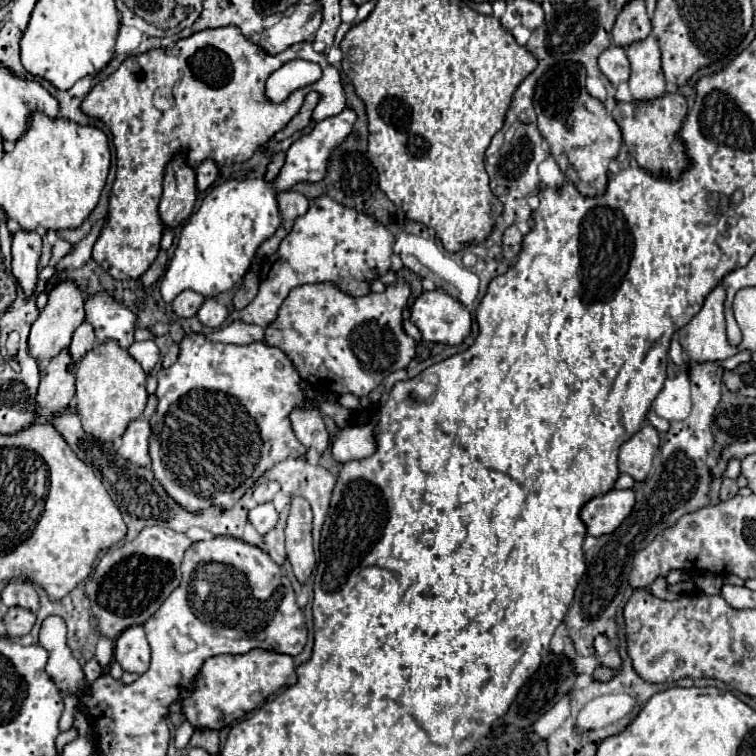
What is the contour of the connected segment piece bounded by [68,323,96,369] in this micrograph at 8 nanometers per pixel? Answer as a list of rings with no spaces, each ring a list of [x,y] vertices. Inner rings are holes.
[[[82,323],[76,331],[74,331],[74,337],[72,337],[72,345],[70,345],[70,357],[72,357],[72,365],[70,369],[74,369],[82,357],[96,345],[96,339],[94,339],[94,329],[88,325],[88,323]]]

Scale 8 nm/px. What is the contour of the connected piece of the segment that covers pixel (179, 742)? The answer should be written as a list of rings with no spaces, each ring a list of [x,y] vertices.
[[[184,721],[178,729],[176,729],[176,737],[174,737],[174,745],[178,747],[178,749],[184,749],[186,745],[188,745],[188,741],[190,741],[190,737],[192,737],[192,733],[194,733],[194,727],[188,723],[188,721]]]

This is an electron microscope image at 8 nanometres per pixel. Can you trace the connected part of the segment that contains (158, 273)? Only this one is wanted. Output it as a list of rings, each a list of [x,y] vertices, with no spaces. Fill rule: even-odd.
[[[160,249],[158,253],[158,259],[150,265],[150,269],[142,275],[142,283],[146,285],[146,287],[150,287],[150,285],[154,285],[160,277],[162,277],[162,273],[164,273],[164,269],[166,269],[168,263],[168,255],[167,252],[163,249]]]

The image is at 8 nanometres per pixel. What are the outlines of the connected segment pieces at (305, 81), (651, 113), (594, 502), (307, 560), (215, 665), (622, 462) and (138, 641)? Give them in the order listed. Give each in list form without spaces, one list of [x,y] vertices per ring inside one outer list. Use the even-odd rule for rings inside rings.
[[[294,59],[282,65],[278,71],[274,71],[274,75],[270,75],[270,79],[266,81],[266,95],[268,99],[274,99],[274,103],[278,103],[286,99],[290,91],[298,87],[306,87],[318,81],[320,77],[322,77],[322,69],[316,63]]]
[[[666,93],[662,99],[654,99],[654,103],[616,103],[616,109],[612,111],[612,117],[624,135],[630,157],[634,157],[634,161],[650,175],[662,173],[666,179],[678,179],[682,171],[690,167],[686,147],[680,139],[680,127],[686,115],[688,103],[680,93]]]
[[[612,489],[606,495],[590,499],[582,507],[580,519],[584,521],[588,535],[600,537],[600,535],[612,533],[622,523],[622,519],[630,515],[632,507],[634,507],[632,489],[624,489],[624,491]]]
[[[292,499],[286,525],[286,553],[296,579],[306,583],[316,565],[312,547],[312,509],[306,499]]]
[[[254,649],[246,655],[210,657],[194,681],[194,691],[182,693],[184,715],[196,729],[224,729],[254,711],[270,693],[294,683],[294,659],[284,653]]]
[[[644,423],[644,427],[620,447],[618,453],[620,473],[630,475],[634,481],[644,481],[652,467],[658,445],[660,445],[658,431],[652,425]]]
[[[142,625],[126,629],[116,637],[114,659],[122,665],[124,671],[144,673],[150,665],[150,645],[146,641]]]

